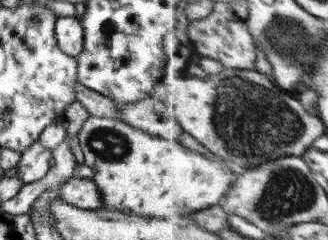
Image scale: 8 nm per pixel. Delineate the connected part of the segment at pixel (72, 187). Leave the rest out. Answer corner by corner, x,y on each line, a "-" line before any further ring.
74,175
59,186
58,193
64,202
84,210
104,208
100,191
96,183
90,179
83,179

